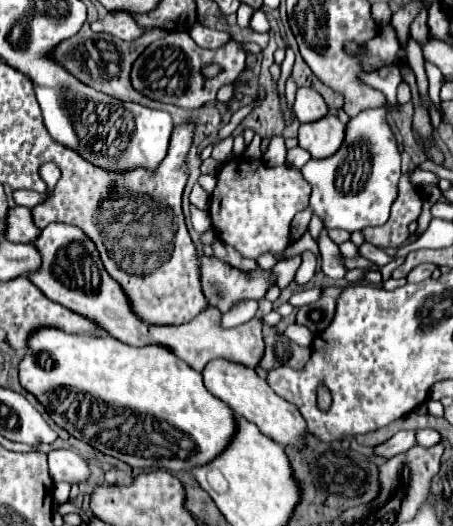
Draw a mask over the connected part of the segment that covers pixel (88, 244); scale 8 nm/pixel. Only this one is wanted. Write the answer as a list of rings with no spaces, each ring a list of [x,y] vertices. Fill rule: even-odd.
[[[53,222],[47,228],[43,228],[39,240],[35,240],[33,244],[41,252],[43,266],[39,274],[31,274],[29,280],[53,302],[77,314],[91,316],[91,320],[101,324],[101,330],[105,330],[107,334],[115,336],[117,340],[129,346],[149,346],[149,344],[165,346],[197,372],[203,372],[203,368],[215,358],[227,358],[229,362],[237,362],[249,368],[257,368],[259,360],[263,358],[263,336],[261,336],[259,318],[253,318],[241,326],[225,330],[219,326],[221,312],[209,306],[189,324],[179,324],[179,326],[147,326],[145,322],[135,320],[135,314],[131,314],[131,306],[127,306],[125,302],[127,298],[121,292],[119,284],[115,284],[115,280],[103,270],[97,246],[77,226]]]

